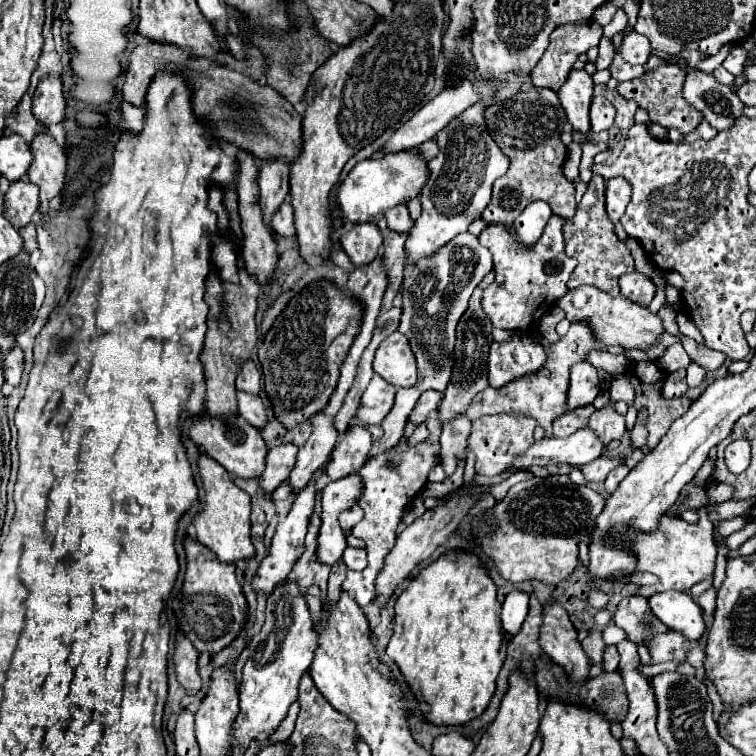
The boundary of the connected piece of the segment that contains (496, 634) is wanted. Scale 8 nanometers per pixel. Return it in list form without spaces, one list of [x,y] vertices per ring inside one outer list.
[[[452,550],[440,556],[436,562],[432,562],[428,568],[424,568],[420,576],[416,576],[410,582],[410,586],[396,600],[394,612],[396,612],[394,634],[386,646],[386,654],[400,668],[416,700],[422,706],[424,704],[430,706],[430,712],[422,712],[426,722],[434,726],[456,726],[478,718],[490,704],[490,698],[494,696],[496,678],[506,658],[506,650],[502,648],[504,634],[506,638],[512,638],[520,632],[524,624],[524,618],[528,614],[528,594],[518,590],[510,592],[502,604],[502,614],[500,614],[496,586],[488,578],[486,568],[480,564],[480,560],[474,554]]]

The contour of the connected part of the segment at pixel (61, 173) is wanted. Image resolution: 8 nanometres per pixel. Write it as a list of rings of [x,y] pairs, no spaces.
[[[46,132],[34,136],[30,150],[34,154],[34,162],[28,170],[28,180],[40,188],[40,210],[46,212],[50,198],[58,196],[64,186],[66,156],[56,140]]]

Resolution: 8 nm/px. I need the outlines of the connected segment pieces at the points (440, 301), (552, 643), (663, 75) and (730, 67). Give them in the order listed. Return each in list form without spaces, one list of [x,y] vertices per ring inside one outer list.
[[[462,232],[452,238],[438,254],[422,258],[408,266],[404,284],[402,284],[402,316],[398,332],[402,332],[414,350],[418,360],[418,382],[412,388],[400,388],[396,392],[396,402],[386,420],[381,422],[384,429],[382,438],[375,442],[367,455],[367,460],[378,456],[398,444],[402,436],[402,428],[416,406],[422,392],[434,388],[444,392],[454,366],[454,342],[456,342],[456,324],[460,316],[466,312],[468,298],[474,288],[482,282],[482,278],[492,270],[492,254],[486,246],[478,242],[470,232]]]
[[[558,602],[542,604],[542,628],[540,628],[540,646],[542,650],[562,666],[570,680],[582,682],[588,678],[590,660],[576,640],[576,628],[572,626],[566,610]]]
[[[664,64],[664,66],[660,66],[660,68],[652,70],[652,72],[646,72],[640,78],[618,84],[616,90],[626,100],[634,100],[640,108],[644,108],[650,114],[652,122],[658,122],[664,128],[678,128],[682,134],[686,134],[686,132],[692,132],[700,124],[702,114],[684,100],[684,96],[682,96],[684,78],[686,78],[686,72],[680,66]]]
[[[738,44],[738,46],[734,46],[732,50],[730,50],[730,54],[726,56],[726,60],[722,62],[722,66],[730,72],[730,74],[740,74],[742,70],[744,70],[744,60],[746,60],[746,56],[748,56],[748,52]]]

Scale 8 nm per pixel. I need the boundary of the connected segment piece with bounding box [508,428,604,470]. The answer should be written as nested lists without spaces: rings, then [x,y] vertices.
[[[590,428],[578,430],[578,434],[566,438],[542,438],[534,442],[518,460],[514,460],[508,468],[514,470],[530,470],[534,466],[548,464],[570,464],[582,466],[602,456],[602,442],[590,434]]]

